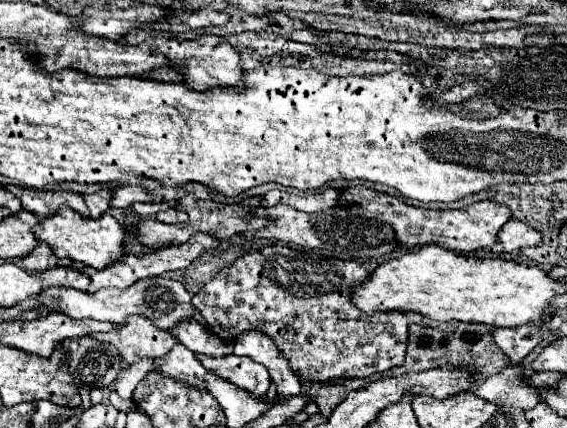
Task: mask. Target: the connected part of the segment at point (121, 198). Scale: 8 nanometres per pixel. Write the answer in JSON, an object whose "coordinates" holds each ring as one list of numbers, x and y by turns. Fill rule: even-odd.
{"coordinates":[[121,185,113,191,113,199,111,199,111,207,131,207,133,203,149,203,151,195,147,189,139,187,139,185]]}

